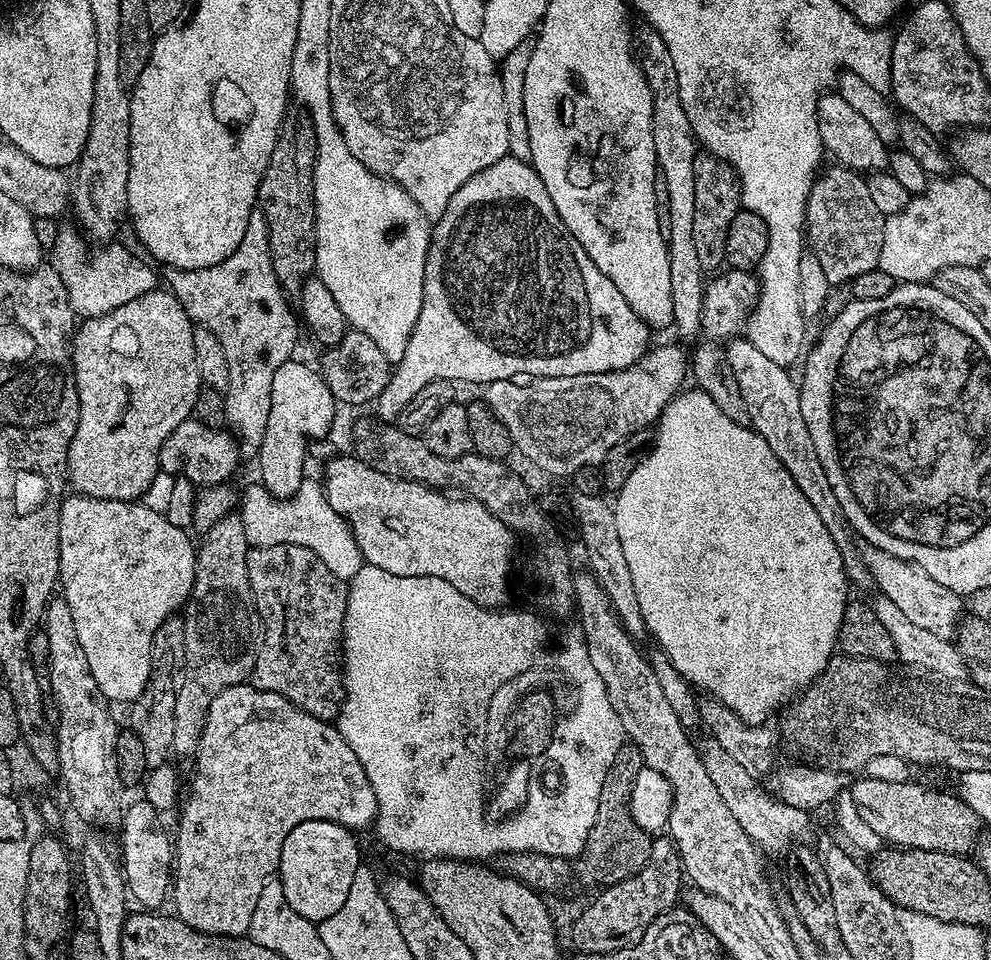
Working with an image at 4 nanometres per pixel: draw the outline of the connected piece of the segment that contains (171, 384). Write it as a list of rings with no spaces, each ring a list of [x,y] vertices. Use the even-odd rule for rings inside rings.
[[[153,290],[142,294],[142,298],[126,302],[126,306],[118,306],[118,310],[110,310],[110,314],[85,319],[73,331],[70,347],[80,403],[78,430],[68,451],[70,484],[72,480],[76,487],[73,489],[82,496],[93,496],[99,500],[139,501],[161,472],[162,442],[166,442],[168,435],[182,426],[182,422],[196,410],[196,399],[202,385],[198,362],[194,358],[192,320],[186,310],[182,310],[173,292]]]

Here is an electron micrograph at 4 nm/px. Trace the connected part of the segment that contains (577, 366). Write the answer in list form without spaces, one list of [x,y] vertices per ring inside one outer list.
[[[511,154],[502,157],[494,166],[486,166],[474,178],[470,178],[450,198],[446,210],[440,220],[431,225],[432,241],[426,254],[426,270],[424,271],[424,293],[422,294],[422,310],[418,316],[418,322],[414,324],[414,330],[410,334],[410,342],[406,342],[406,354],[395,361],[392,376],[382,394],[378,397],[378,410],[386,410],[393,418],[404,409],[406,402],[435,380],[447,380],[464,384],[477,384],[483,386],[491,380],[510,380],[516,377],[531,378],[533,376],[573,376],[574,374],[598,374],[599,372],[617,372],[635,364],[644,357],[644,353],[650,347],[648,335],[650,329],[634,310],[630,310],[630,302],[622,298],[622,290],[594,266],[590,254],[582,250],[582,246],[570,234],[570,230],[562,222],[558,210],[554,210],[554,202],[550,202],[550,194],[546,194],[546,186],[542,186],[542,178],[526,160],[519,160]]]

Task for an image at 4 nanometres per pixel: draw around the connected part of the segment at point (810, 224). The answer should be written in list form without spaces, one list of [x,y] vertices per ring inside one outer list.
[[[843,166],[831,167],[825,167],[813,179],[804,226],[807,243],[818,258],[818,266],[822,266],[822,274],[826,274],[829,285],[836,286],[847,285],[858,274],[878,267],[886,217],[870,199],[868,181],[861,173]]]

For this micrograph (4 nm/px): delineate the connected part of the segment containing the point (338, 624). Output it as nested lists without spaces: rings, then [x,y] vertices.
[[[305,546],[249,547],[246,570],[262,625],[260,653],[250,677],[252,687],[263,692],[282,694],[282,698],[314,718],[325,722],[335,721],[340,715],[340,704],[344,700],[342,641],[348,584],[330,574],[322,559]]]

